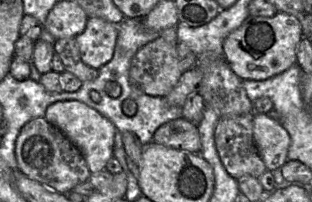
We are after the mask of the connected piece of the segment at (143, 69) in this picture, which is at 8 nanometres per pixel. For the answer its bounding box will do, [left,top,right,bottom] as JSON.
[129,38,182,97]

